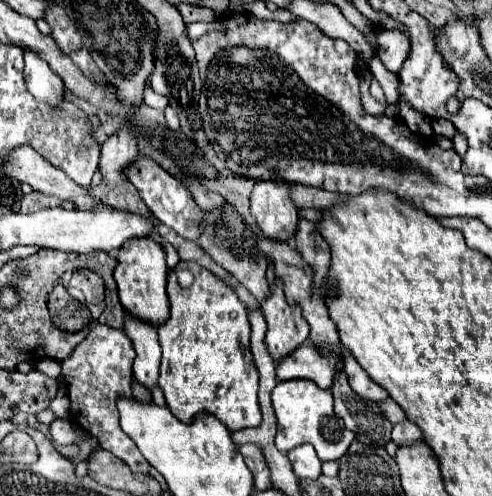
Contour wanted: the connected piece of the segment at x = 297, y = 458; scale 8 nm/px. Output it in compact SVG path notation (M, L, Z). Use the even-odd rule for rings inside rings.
M309 443L299 445L299 447L291 449L287 453L287 457L299 479L317 479L321 475L321 461L315 455L313 445L309 445Z

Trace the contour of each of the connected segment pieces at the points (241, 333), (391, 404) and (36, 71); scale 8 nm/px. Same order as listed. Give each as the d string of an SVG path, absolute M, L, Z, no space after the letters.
M179 261L179 265L169 271L167 295L171 313L169 319L157 327L163 351L159 385L165 393L167 407L185 423L197 413L207 411L217 415L231 433L257 427L261 423L257 403L259 373L249 349L251 325L247 307L239 301L231 285L195 261Z
M387 397L385 401L379 401L377 405L379 405L379 409L385 413L385 417L387 417L391 423L397 423L397 421L403 421L403 419L405 419L403 409L401 409L391 397Z
M25 51L25 85L29 93L41 103L59 107L63 101L65 87L61 85L61 79L33 51Z

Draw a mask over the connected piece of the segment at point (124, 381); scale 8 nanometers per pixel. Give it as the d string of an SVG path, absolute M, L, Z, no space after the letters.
M95 325L83 343L61 362L61 375L67 383L67 393L71 399L69 419L89 435L99 439L103 449L109 449L115 457L123 459L133 471L147 473L149 463L141 457L137 445L123 433L119 425L119 413L115 407L117 397L131 395L131 369L135 359L135 349L129 337L121 329L101 329L107 325Z

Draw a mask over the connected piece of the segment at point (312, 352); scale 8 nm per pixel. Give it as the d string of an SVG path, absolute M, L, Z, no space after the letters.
M303 343L301 347L293 349L287 357L281 357L275 365L275 373L279 381L289 379L311 379L321 389L331 389L333 373L337 371L339 361L325 361L317 349L309 343Z

